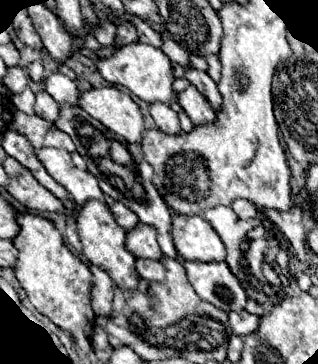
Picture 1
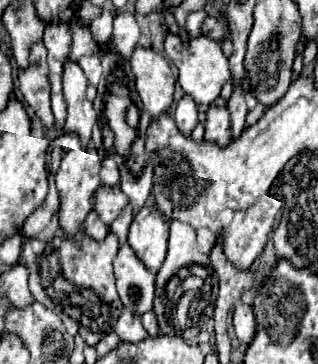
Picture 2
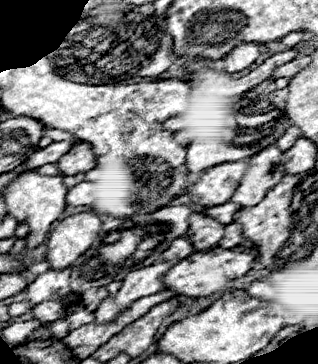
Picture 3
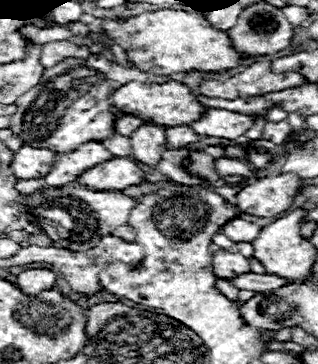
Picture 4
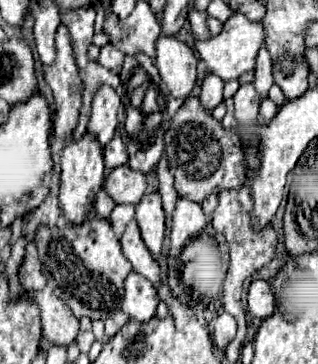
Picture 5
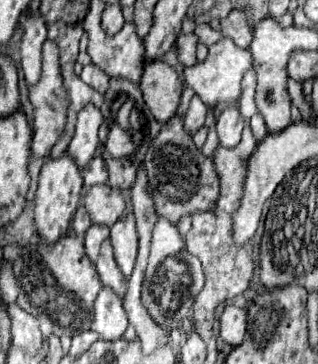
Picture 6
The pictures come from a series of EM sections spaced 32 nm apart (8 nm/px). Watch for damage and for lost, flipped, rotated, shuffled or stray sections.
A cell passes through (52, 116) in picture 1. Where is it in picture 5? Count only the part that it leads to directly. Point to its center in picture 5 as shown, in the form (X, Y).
(124, 1)

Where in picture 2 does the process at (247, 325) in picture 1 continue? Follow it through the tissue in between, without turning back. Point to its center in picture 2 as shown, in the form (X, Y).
(129, 328)

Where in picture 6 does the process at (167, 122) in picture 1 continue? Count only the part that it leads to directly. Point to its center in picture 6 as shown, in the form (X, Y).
(195, 119)

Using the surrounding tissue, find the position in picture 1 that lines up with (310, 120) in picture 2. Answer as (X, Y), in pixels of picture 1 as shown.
(260, 37)

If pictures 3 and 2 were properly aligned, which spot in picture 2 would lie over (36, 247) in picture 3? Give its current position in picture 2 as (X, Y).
(165, 43)

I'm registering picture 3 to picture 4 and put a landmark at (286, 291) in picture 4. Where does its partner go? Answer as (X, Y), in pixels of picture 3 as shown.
(11, 162)

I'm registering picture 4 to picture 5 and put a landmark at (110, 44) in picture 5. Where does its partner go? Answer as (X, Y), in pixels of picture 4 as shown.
(290, 130)

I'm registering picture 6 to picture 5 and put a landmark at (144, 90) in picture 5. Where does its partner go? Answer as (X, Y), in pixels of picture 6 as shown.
(125, 112)

